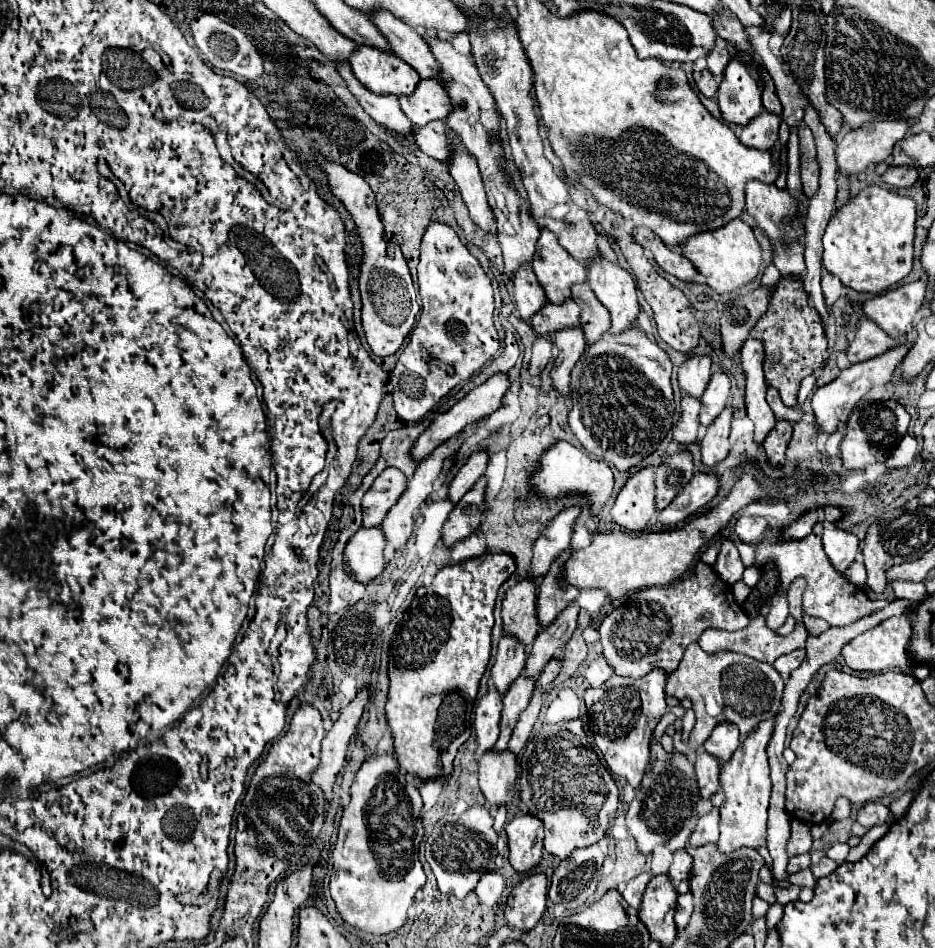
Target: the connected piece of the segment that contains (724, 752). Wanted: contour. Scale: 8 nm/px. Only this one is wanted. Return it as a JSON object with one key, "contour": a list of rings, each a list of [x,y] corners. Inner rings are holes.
{"contour":[[[722,723],[714,729],[714,733],[708,737],[708,741],[704,743],[704,749],[716,757],[718,761],[726,763],[730,761],[732,753],[738,749],[740,741],[738,741],[738,727],[734,723]]]}

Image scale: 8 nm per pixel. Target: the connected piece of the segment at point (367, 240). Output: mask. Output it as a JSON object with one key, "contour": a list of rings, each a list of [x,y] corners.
{"contour":[[[314,155],[314,163],[318,169],[326,175],[328,187],[334,193],[336,199],[340,199],[346,207],[346,211],[352,215],[358,231],[358,239],[362,241],[362,263],[360,263],[360,295],[362,295],[362,327],[366,333],[366,341],[374,355],[388,357],[394,355],[400,345],[404,343],[406,335],[412,331],[416,313],[418,313],[418,301],[416,291],[412,285],[412,277],[406,265],[406,259],[398,245],[386,241],[384,237],[384,225],[378,217],[374,193],[370,185],[356,173],[348,171],[344,165],[338,165],[336,161],[326,161],[322,155]]]}

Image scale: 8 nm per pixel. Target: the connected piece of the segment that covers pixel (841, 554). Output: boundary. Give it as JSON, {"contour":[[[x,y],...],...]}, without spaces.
{"contour":[[[832,523],[824,527],[824,551],[838,571],[846,571],[858,553],[858,537],[850,531],[836,529]]]}

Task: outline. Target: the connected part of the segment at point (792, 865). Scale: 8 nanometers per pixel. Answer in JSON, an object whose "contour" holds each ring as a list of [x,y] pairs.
{"contour":[[[804,853],[804,855],[796,855],[796,857],[790,857],[788,859],[788,873],[798,873],[802,869],[806,869],[810,865],[810,855]]]}

